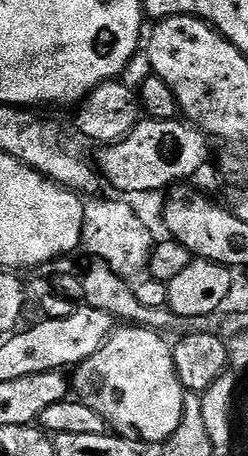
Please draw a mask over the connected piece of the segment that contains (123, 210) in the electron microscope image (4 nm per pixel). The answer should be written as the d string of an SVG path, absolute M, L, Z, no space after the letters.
M90 197L85 200L81 246L84 251L86 247L85 254L89 258L104 261L104 265L108 265L108 269L112 269L112 273L116 273L121 279L133 280L149 268L150 254L154 252L156 238L150 232L149 225L138 216L136 208L121 203L126 202L121 198L102 198Z

